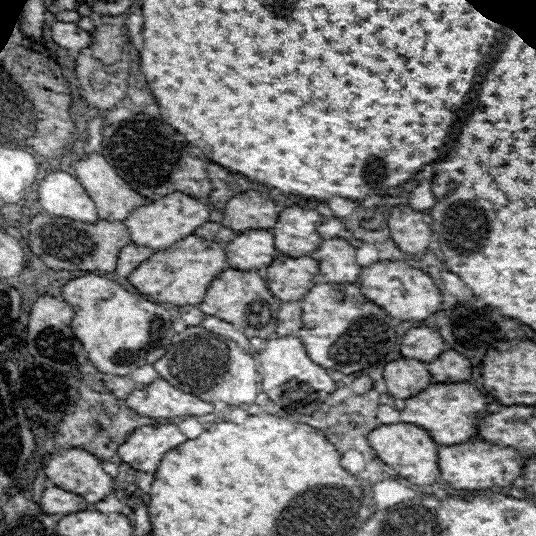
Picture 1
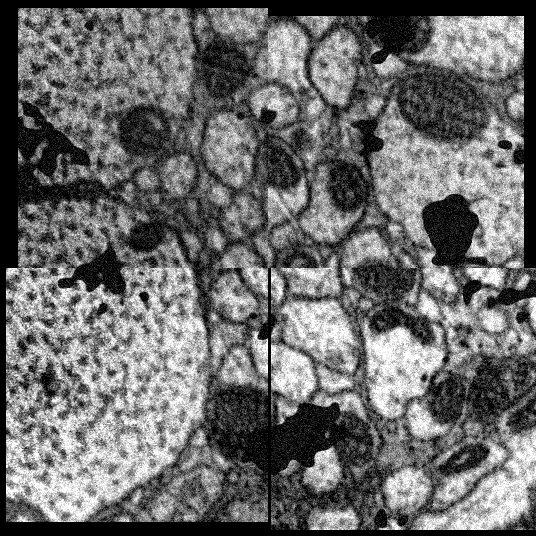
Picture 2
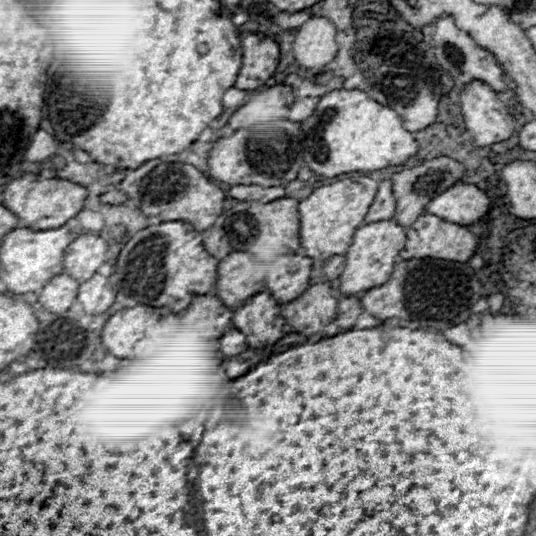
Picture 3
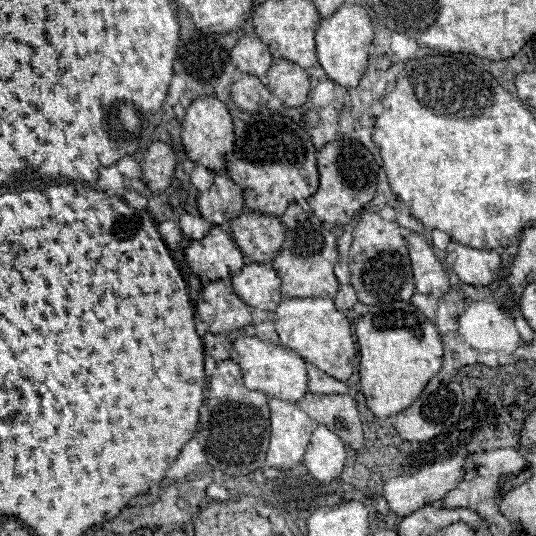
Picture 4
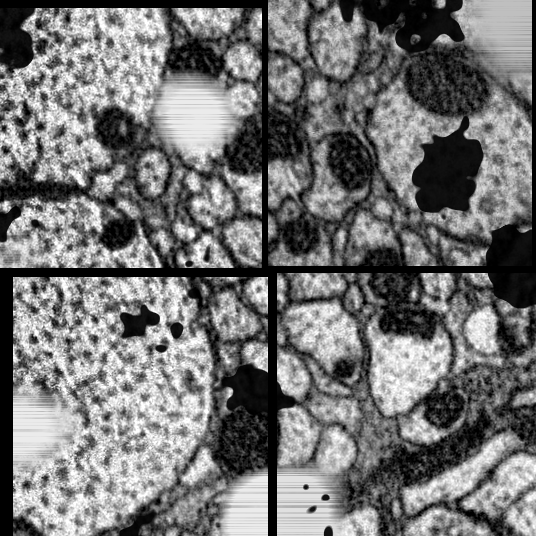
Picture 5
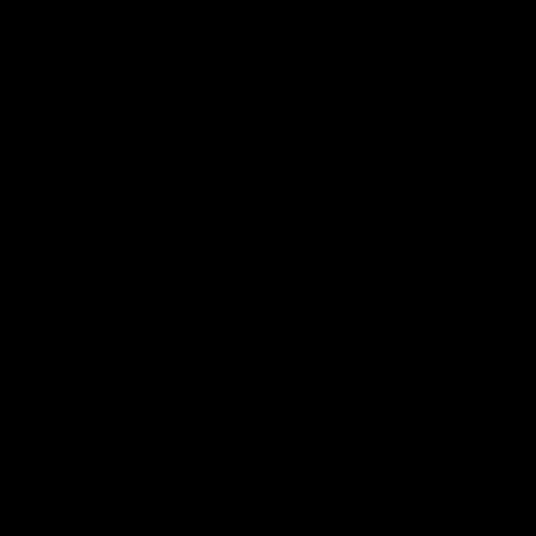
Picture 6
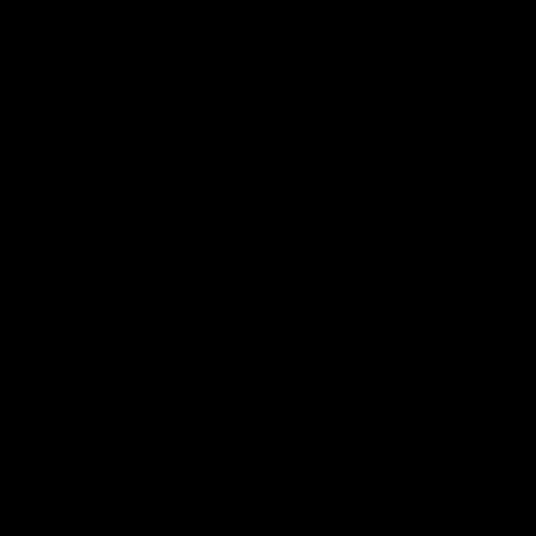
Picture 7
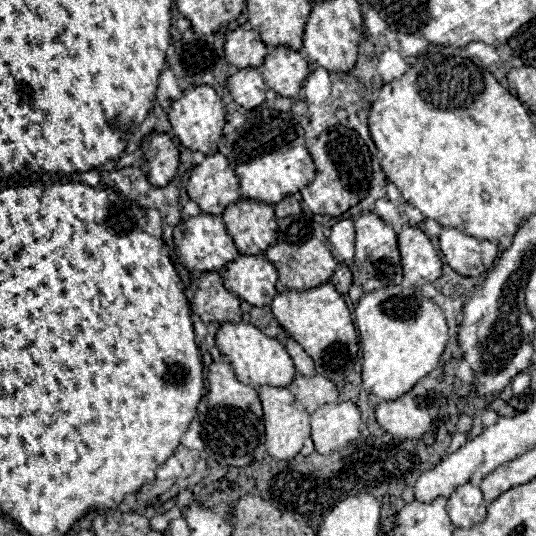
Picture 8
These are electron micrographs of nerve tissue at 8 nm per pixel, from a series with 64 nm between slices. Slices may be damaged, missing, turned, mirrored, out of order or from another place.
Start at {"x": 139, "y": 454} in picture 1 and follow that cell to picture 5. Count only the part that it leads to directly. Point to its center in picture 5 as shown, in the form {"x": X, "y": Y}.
{"x": 469, "y": 261}

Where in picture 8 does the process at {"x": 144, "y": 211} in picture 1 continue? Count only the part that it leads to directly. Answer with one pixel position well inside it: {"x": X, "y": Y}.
{"x": 257, "y": 361}

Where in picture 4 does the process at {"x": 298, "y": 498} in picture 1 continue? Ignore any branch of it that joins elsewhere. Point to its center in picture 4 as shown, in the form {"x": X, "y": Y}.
{"x": 468, "y": 160}

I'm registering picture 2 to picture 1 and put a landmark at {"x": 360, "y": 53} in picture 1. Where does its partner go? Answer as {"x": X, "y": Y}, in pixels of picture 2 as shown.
{"x": 42, "y": 291}

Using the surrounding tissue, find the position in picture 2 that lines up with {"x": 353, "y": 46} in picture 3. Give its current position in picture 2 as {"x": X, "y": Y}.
{"x": 489, "y": 357}

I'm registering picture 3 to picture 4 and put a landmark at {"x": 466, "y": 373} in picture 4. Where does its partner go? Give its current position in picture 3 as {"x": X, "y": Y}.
{"x": 363, "y": 65}

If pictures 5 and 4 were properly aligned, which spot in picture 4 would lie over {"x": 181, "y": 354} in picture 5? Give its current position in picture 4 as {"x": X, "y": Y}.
{"x": 169, "y": 345}

